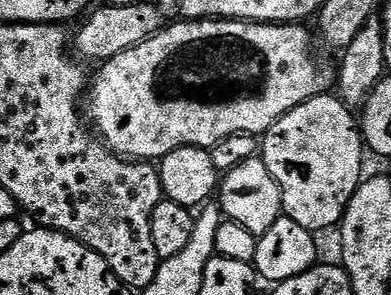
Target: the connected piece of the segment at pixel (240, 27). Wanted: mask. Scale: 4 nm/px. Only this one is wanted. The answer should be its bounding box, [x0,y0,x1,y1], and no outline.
[88,19,332,161]

